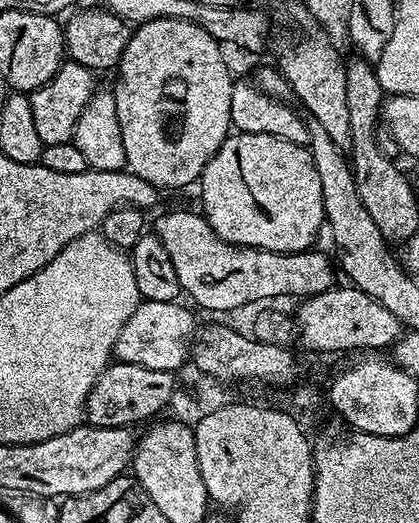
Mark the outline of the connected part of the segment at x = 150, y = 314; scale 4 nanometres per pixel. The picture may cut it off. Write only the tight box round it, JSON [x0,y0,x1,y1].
[114,300,197,373]

